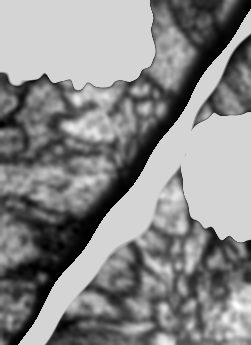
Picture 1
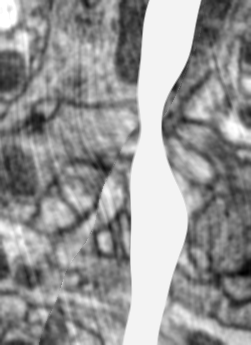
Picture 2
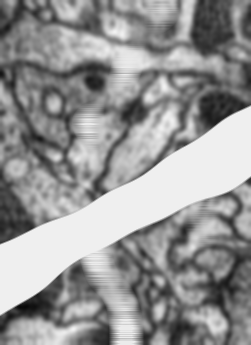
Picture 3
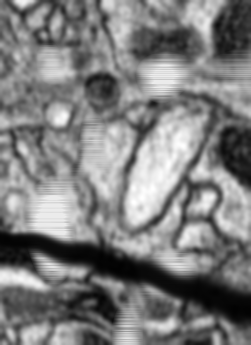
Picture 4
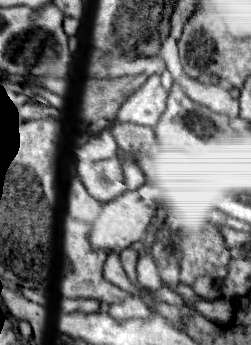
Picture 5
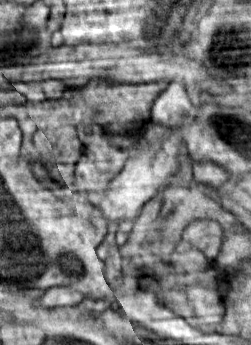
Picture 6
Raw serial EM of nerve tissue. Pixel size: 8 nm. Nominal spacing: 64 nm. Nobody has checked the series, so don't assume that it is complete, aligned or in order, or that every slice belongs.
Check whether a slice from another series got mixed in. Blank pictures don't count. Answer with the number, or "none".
1

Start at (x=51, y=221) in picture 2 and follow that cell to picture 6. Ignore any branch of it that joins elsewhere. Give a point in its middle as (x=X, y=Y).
(x=92, y=183)

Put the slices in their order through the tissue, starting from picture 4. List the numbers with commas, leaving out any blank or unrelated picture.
4, 3, 6, 5, 2

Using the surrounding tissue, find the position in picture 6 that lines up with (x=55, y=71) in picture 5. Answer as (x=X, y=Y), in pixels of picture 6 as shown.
(x=36, y=66)

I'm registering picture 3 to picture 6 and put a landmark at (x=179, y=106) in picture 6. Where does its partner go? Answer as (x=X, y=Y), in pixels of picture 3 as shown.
(x=165, y=92)

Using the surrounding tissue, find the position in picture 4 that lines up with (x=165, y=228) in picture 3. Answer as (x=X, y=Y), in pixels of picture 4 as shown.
(x=148, y=234)

